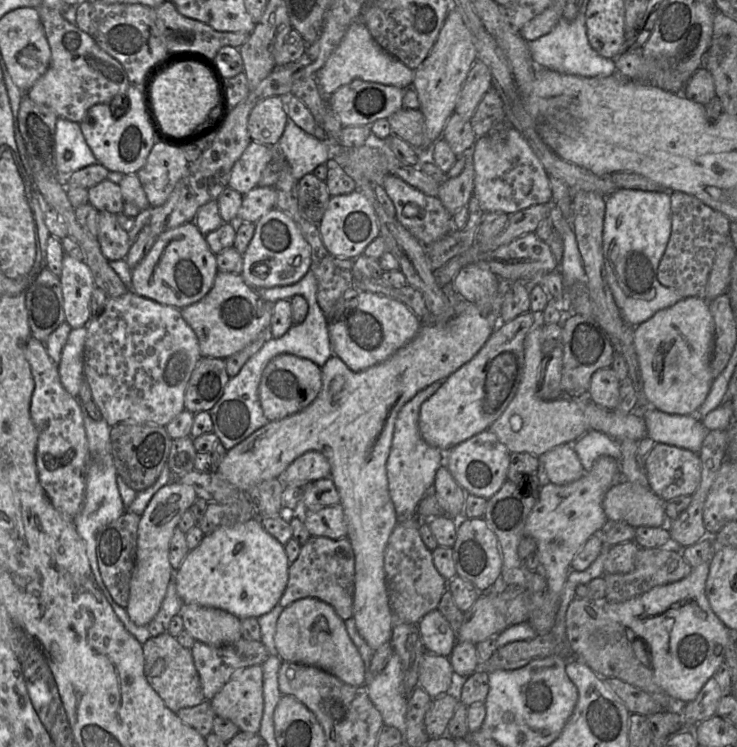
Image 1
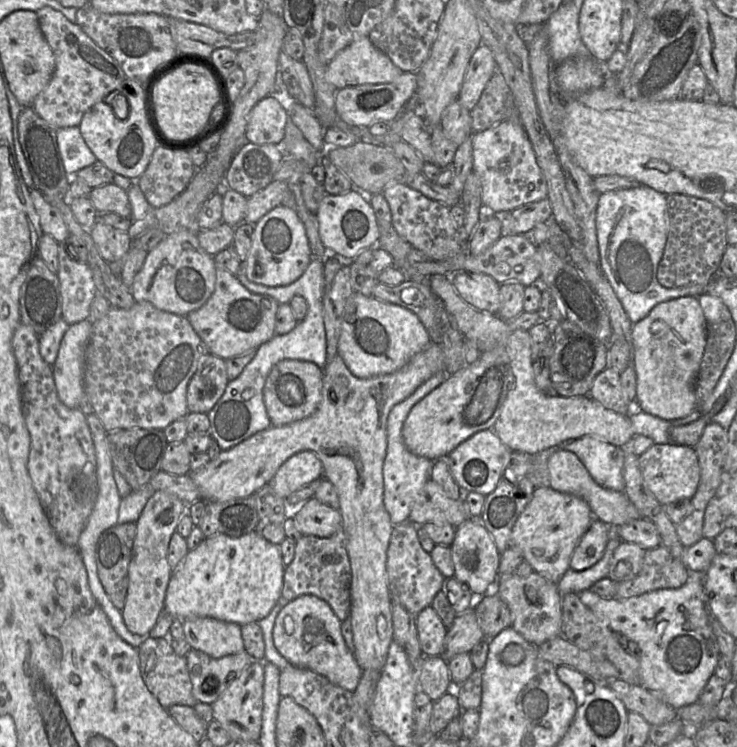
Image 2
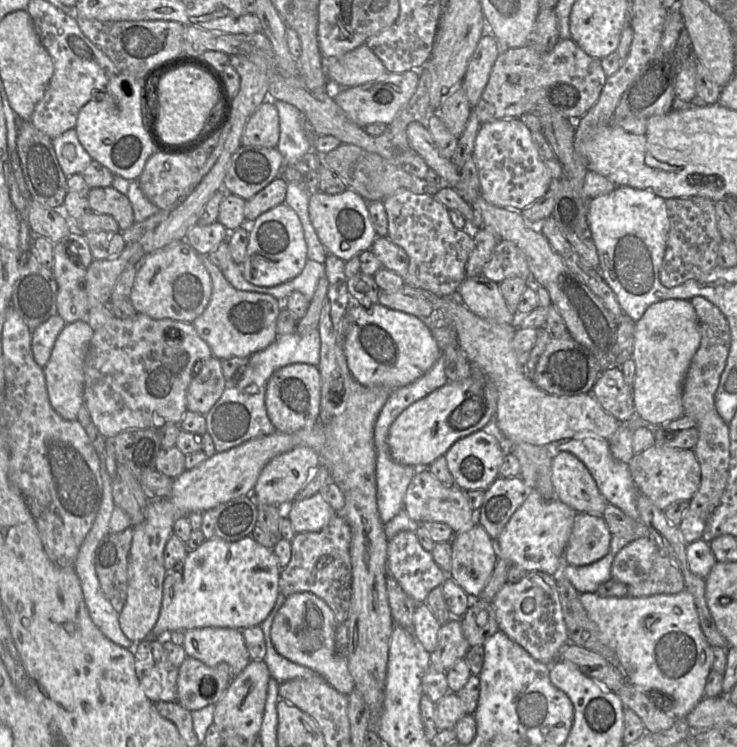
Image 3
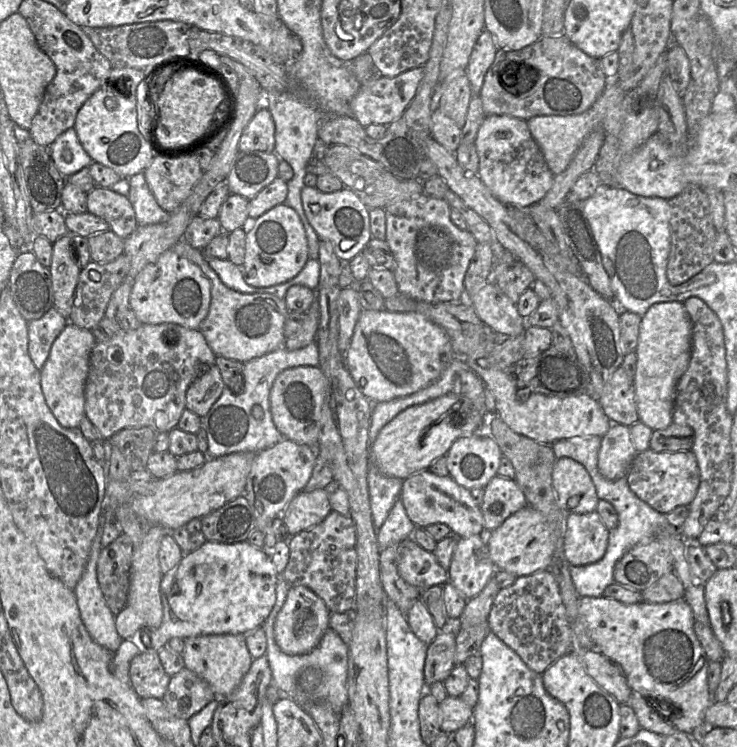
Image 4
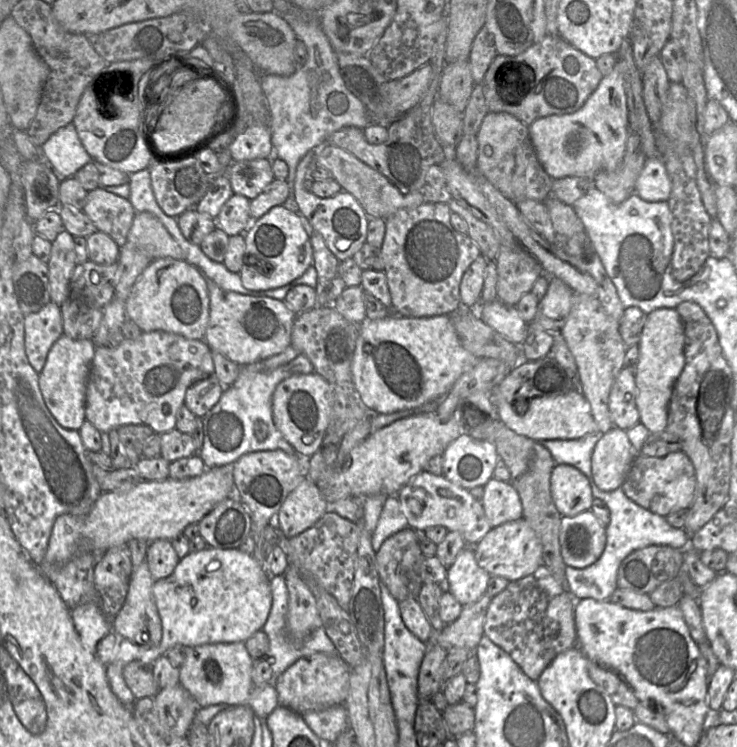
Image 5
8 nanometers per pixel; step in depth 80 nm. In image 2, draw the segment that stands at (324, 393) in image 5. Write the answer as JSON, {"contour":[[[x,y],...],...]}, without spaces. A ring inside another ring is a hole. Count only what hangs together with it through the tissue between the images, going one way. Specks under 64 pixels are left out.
{"contour":[[[284,359],[271,369],[263,389],[264,405],[272,426],[283,426],[312,415],[320,401],[323,388],[323,369],[315,363]]]}

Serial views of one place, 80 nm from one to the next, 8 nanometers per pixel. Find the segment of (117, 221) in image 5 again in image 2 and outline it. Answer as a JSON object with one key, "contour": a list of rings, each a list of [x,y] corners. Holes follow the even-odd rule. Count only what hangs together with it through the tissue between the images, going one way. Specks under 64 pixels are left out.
{"contour":[[[114,183],[92,188],[89,199],[98,213],[116,213],[124,218],[131,218],[131,205],[127,191]]]}

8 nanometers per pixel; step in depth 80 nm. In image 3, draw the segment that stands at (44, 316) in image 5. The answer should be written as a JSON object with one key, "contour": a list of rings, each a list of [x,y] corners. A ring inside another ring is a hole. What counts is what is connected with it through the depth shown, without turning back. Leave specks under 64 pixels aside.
{"contour":[[[53,315],[32,331],[31,349],[36,363],[44,368],[48,363],[55,340],[66,325],[59,315]]]}

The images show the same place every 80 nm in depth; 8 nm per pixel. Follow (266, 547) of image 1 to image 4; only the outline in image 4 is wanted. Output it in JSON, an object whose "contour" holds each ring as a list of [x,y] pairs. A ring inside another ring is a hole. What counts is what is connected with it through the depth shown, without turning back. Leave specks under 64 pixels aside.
{"contour":[[[206,541],[194,552],[184,553],[180,563],[161,580],[162,624],[155,631],[143,634],[142,642],[142,632],[122,641],[113,653],[115,675],[129,681],[130,662],[136,655],[147,650],[159,651],[174,637],[246,635],[262,627],[276,601],[278,575],[271,556],[247,541],[234,544]]]}

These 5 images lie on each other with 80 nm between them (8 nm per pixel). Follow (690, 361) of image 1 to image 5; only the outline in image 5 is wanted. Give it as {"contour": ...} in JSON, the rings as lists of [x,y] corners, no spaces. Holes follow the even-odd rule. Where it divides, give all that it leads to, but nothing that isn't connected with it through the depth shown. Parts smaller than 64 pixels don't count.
{"contour":[[[658,308],[647,314],[638,343],[635,385],[639,420],[650,433],[666,429],[673,385],[685,366],[684,345],[684,326],[676,308]]]}

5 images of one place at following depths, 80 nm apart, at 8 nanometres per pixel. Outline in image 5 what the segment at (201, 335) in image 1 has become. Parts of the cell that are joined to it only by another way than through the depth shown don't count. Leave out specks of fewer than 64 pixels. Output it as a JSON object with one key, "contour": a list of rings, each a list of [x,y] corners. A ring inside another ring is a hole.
{"contour":[[[151,212],[136,213],[127,241],[152,260],[163,257],[185,260],[185,254],[180,245]],[[203,275],[210,297],[209,322],[204,340],[211,351],[217,351],[243,366],[280,354],[291,345],[292,327],[297,314],[284,301],[225,291]]]}

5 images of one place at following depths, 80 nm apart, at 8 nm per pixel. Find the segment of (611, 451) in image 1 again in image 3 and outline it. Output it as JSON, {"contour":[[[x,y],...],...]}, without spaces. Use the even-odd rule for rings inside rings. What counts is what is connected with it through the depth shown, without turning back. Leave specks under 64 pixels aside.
{"contour":[[[595,435],[577,436],[571,439],[562,439],[546,445],[555,454],[559,451],[566,451],[578,457],[587,467],[592,477],[597,483],[600,492],[609,503],[620,508],[629,517],[640,520],[637,509],[639,490],[633,481],[630,473],[629,463],[622,462],[613,457],[609,441]]]}

